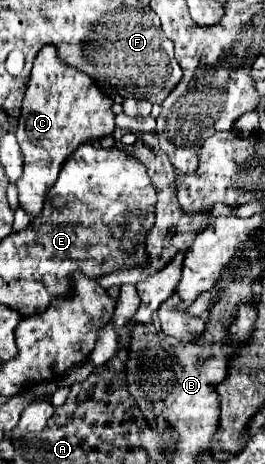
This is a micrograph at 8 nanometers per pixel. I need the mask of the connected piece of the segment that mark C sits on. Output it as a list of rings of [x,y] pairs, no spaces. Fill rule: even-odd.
[[[54,45],[42,47],[32,67],[16,129],[16,137],[24,153],[24,173],[18,181],[18,199],[32,217],[42,213],[46,191],[54,185],[64,159],[78,145],[114,131],[112,103],[114,101],[90,75],[62,63]]]

